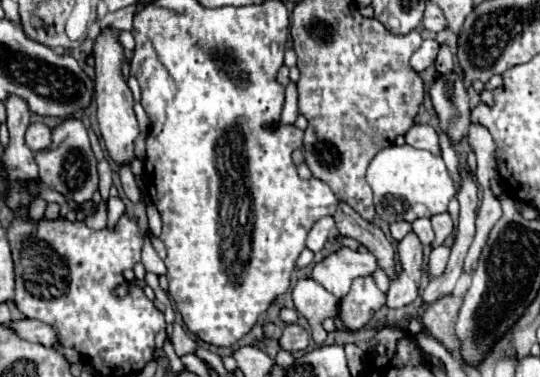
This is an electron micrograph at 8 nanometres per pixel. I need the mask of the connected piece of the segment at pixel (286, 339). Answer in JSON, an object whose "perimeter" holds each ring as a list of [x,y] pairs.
{"perimeter":[[[296,323],[284,327],[284,335],[280,337],[280,347],[284,351],[298,353],[298,351],[306,351],[308,345],[310,345],[310,335],[304,327],[300,327]]]}

